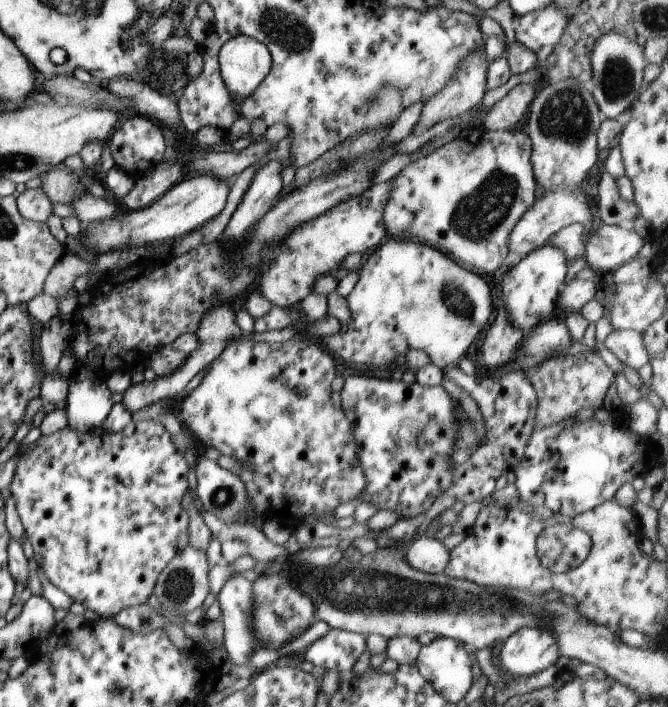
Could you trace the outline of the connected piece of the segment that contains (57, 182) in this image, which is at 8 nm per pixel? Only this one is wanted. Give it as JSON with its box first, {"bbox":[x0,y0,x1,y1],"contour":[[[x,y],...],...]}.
{"bbox":[41,164,86,206],"contour":[[[56,164],[52,170],[46,170],[41,177],[42,190],[54,204],[66,204],[72,206],[72,200],[80,196],[80,192],[86,192],[84,184],[80,182],[80,174],[74,170],[61,169],[61,164]]]}

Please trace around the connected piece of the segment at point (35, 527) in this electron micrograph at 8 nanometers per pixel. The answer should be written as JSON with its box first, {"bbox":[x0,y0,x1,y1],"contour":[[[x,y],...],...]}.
{"bbox":[10,420,191,618],"contour":[[[156,420],[132,421],[122,432],[106,432],[102,436],[96,436],[92,431],[82,432],[66,426],[50,436],[40,436],[34,443],[20,444],[15,455],[18,456],[18,466],[10,482],[10,492],[16,502],[16,510],[26,536],[32,544],[33,558],[44,570],[51,584],[68,594],[74,602],[80,602],[84,608],[90,608],[92,612],[96,612],[101,617],[113,618],[125,608],[147,604],[146,600],[154,592],[164,568],[189,545],[188,527],[191,514],[182,508],[183,496],[190,489],[188,487],[189,464],[184,458],[185,454],[174,446],[172,435],[168,430]]]}

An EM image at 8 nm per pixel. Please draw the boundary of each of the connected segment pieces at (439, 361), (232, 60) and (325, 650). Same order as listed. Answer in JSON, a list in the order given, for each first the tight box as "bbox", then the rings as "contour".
[{"bbox":[324,239,495,371],"contour":[[[387,239],[366,256],[353,291],[346,297],[350,309],[350,322],[340,326],[334,336],[325,336],[324,344],[331,356],[342,358],[352,364],[374,364],[386,366],[409,350],[423,350],[431,362],[442,371],[446,366],[459,363],[476,336],[488,326],[490,314],[495,306],[492,292],[479,273],[461,267],[443,252],[430,246],[422,246],[413,240]]]},{"bbox":[219,35,272,106],"contour":[[[244,35],[237,36],[220,48],[219,66],[232,102],[240,106],[268,76],[272,66],[271,54],[263,42]]]},{"bbox":[304,629,366,675],"contour":[[[332,629],[324,638],[310,644],[304,656],[314,666],[322,666],[326,670],[344,675],[352,672],[364,650],[366,650],[366,641],[360,633]]]}]

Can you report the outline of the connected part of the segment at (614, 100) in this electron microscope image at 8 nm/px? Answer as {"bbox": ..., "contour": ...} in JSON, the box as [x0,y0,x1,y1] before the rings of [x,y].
{"bbox":[591,32,646,119],"contour":[[[608,32],[606,36],[602,36],[600,40],[596,40],[594,48],[592,48],[592,87],[591,92],[602,112],[603,117],[615,119],[635,103],[642,91],[644,85],[644,68],[646,68],[646,60],[644,60],[643,47],[638,46],[635,40],[630,40],[628,36],[619,32]]]}

